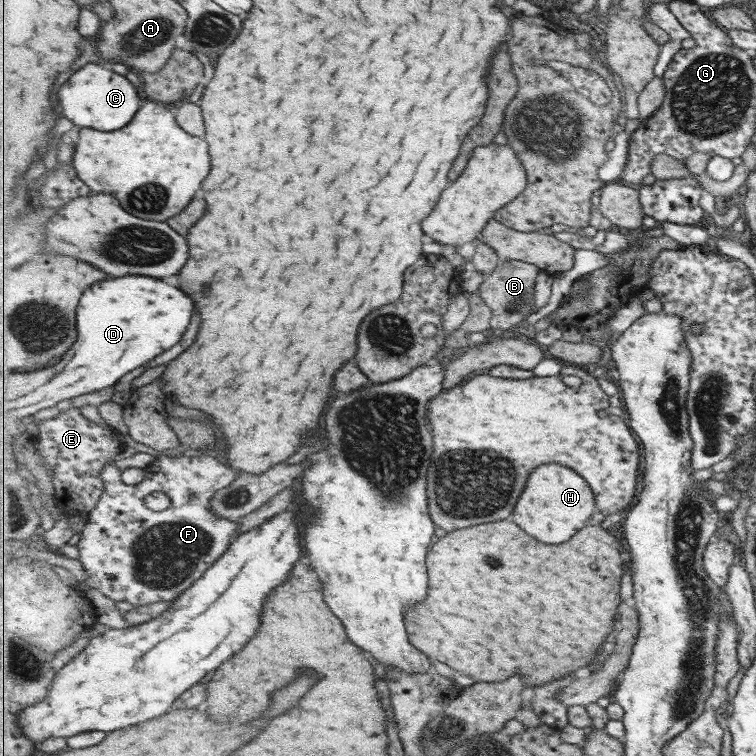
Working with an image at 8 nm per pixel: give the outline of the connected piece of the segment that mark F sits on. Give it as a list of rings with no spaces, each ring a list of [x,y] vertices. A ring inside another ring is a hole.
[[[124,453],[115,457],[105,465],[101,471],[103,478],[103,495],[97,508],[87,514],[88,521],[83,527],[80,540],[77,544],[80,562],[87,572],[87,580],[77,586],[82,594],[89,588],[101,589],[107,597],[133,606],[145,606],[151,602],[161,600],[175,600],[185,590],[200,580],[208,568],[211,568],[225,551],[231,546],[233,538],[239,535],[241,522],[231,522],[221,518],[213,512],[213,497],[218,490],[233,484],[239,472],[225,462],[210,456],[187,457],[183,455],[161,455],[155,458],[150,465],[143,468],[145,476],[137,485],[123,482],[123,470],[117,466],[117,459]],[[160,491],[171,498],[171,507],[161,512],[155,511],[145,505],[145,498]]]

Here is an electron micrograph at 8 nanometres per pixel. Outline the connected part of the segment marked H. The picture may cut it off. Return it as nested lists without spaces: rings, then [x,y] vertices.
[[[543,464],[529,476],[525,494],[517,501],[511,520],[519,526],[525,526],[529,534],[545,544],[561,544],[575,537],[579,530],[585,528],[587,520],[595,512],[595,493],[583,475],[559,464]]]

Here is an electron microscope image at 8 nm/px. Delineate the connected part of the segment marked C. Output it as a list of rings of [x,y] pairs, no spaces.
[[[87,64],[79,72],[71,76],[67,84],[61,86],[59,102],[63,106],[63,114],[77,126],[83,128],[95,128],[113,132],[119,128],[125,128],[145,102],[142,88],[137,88],[121,74],[103,68],[104,64]]]

